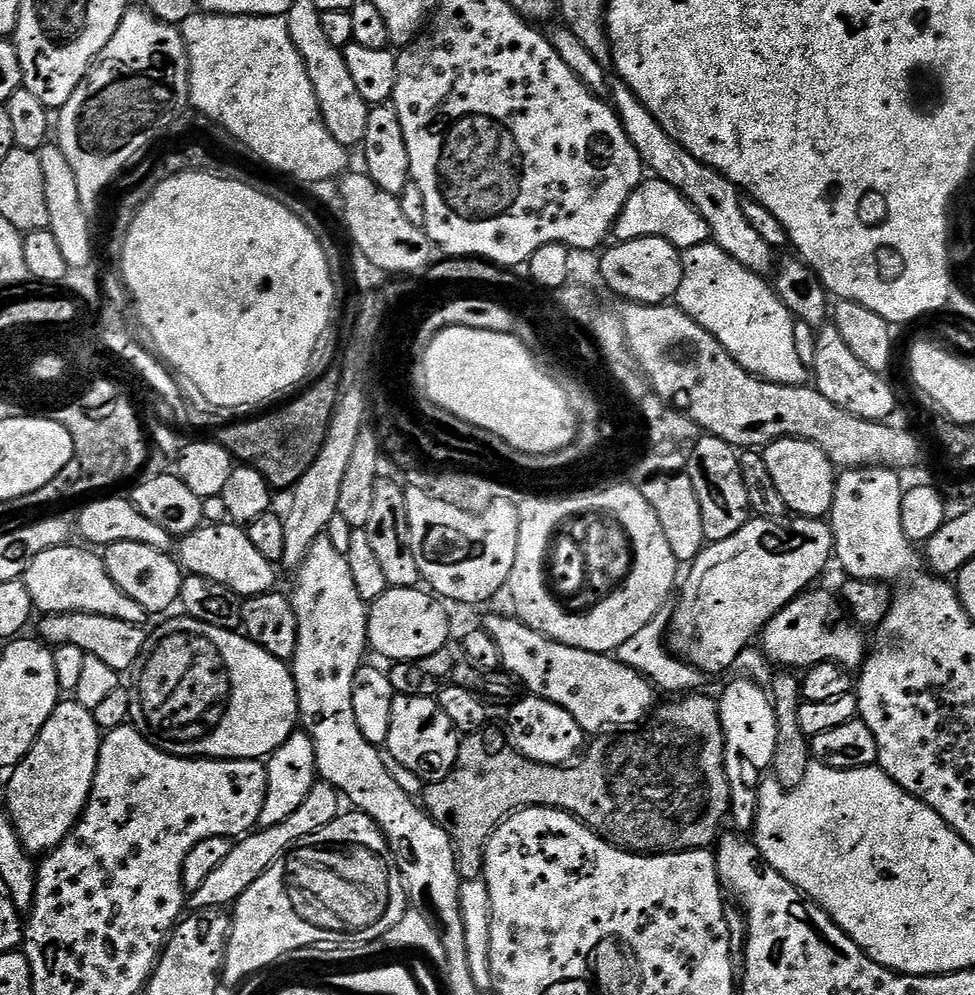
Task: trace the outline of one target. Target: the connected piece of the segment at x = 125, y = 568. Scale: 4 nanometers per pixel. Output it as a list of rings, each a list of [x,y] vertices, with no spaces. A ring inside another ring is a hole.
[[[118,542],[107,545],[103,549],[102,559],[113,582],[130,598],[134,598],[134,602],[138,602],[138,606],[142,606],[145,612],[155,614],[155,612],[164,612],[167,608],[177,607],[185,573],[169,553],[154,550],[154,546],[142,546],[142,542]]]

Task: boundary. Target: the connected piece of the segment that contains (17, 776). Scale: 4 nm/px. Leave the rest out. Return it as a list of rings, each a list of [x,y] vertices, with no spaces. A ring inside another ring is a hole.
[[[75,698],[61,699],[56,709],[50,714],[46,726],[38,734],[34,746],[26,754],[22,763],[11,769],[8,780],[7,815],[11,816],[13,826],[18,830],[18,838],[24,843],[29,854],[47,854],[52,852],[72,833],[84,807],[92,794],[92,783],[98,766],[102,729],[92,717],[92,709],[82,706]]]

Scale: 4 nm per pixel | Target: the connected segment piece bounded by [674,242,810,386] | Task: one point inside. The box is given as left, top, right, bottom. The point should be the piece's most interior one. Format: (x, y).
(736, 305)

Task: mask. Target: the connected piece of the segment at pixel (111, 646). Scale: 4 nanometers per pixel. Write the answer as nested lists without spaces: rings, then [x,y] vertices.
[[[50,612],[43,619],[39,635],[49,645],[73,644],[78,646],[83,652],[91,654],[94,658],[102,658],[102,662],[106,662],[106,666],[110,666],[115,672],[121,674],[127,674],[132,667],[135,669],[145,659],[146,649],[149,647],[147,632],[149,629],[147,627],[122,622],[118,618],[86,614],[85,612]]]

